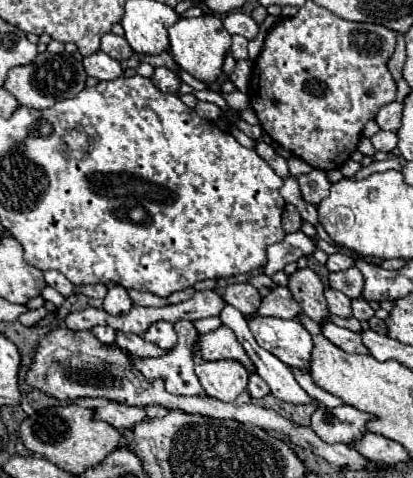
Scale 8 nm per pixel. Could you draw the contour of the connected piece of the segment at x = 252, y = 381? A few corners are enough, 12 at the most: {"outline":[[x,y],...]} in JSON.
{"outline":[[249,374],[247,392],[253,398],[269,394],[269,386],[259,374]]}

